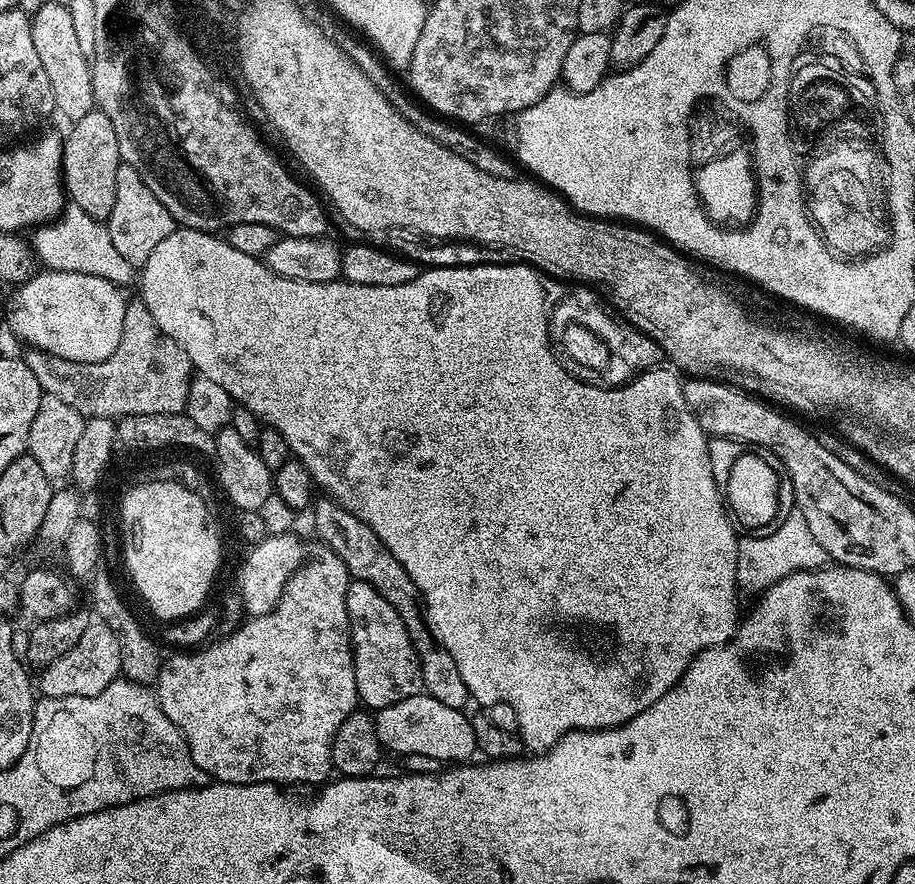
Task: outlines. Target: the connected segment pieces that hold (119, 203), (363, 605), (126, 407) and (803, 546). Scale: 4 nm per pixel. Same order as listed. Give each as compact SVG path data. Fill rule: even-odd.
M121 163L118 170L118 183L116 183L114 193L114 210L110 210L106 221L110 239L114 242L115 249L118 250L126 261L135 266L142 266L154 254L165 238L170 238L170 234L176 231L178 225L176 219L162 206L160 199L142 182L142 174L134 166Z
M352 580L348 583L346 608L355 662L355 685L358 686L361 703L377 712L406 697L421 695L424 687L421 660L405 623L385 596L378 594L369 583Z
M139 302L125 303L118 350L102 362L75 364L39 348L29 347L27 351L22 359L30 370L34 370L34 378L38 378L41 389L47 395L62 398L66 406L74 406L74 410L85 418L183 413L187 406L188 388L194 379L188 355L171 336L164 335L156 327L146 306Z
M798 510L789 512L774 530L748 539L752 540L741 539L736 545L736 583L743 591L745 588L748 592L762 594L790 574L825 567L822 546L814 542L814 534L810 534L810 526L806 526L806 518Z

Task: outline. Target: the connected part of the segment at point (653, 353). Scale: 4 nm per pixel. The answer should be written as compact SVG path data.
M576 286L573 292L568 292L560 300L560 305L556 309L551 309L550 312L550 343L560 361L565 368L568 369L572 375L577 376L578 379L585 382L595 382L601 386L619 386L622 384L627 384L633 376L648 371L649 368L659 368L665 363L666 353L663 348L658 346L658 342L654 342L650 337L644 332L640 332L632 324L629 324L627 320L621 318L605 301L602 299L601 293L599 291L593 290L588 286Z

